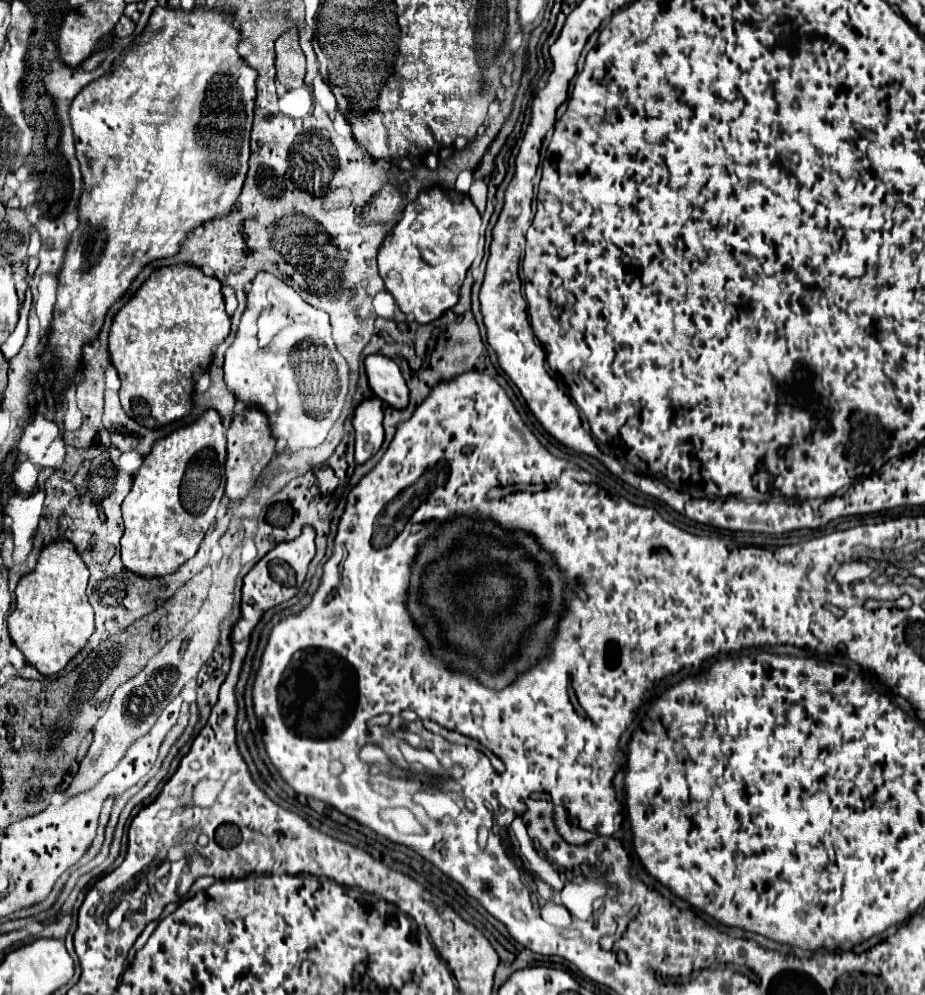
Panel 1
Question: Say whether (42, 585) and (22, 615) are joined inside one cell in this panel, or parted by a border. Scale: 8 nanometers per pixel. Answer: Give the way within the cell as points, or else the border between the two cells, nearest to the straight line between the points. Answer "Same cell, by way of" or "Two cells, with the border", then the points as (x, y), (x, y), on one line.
Same cell, by way of (33, 607)

